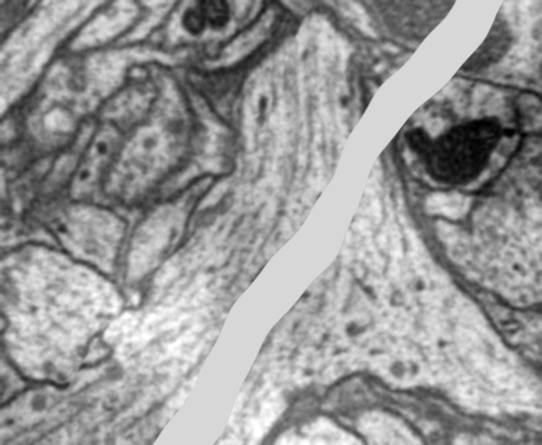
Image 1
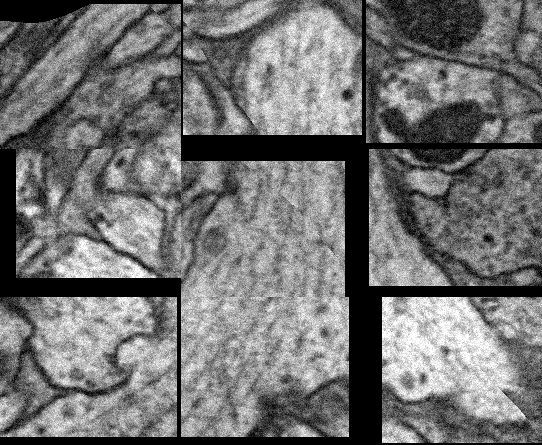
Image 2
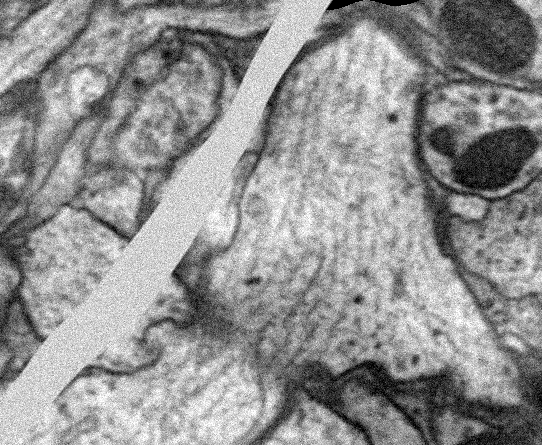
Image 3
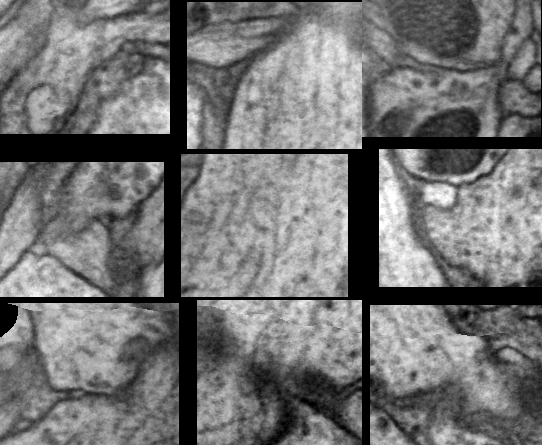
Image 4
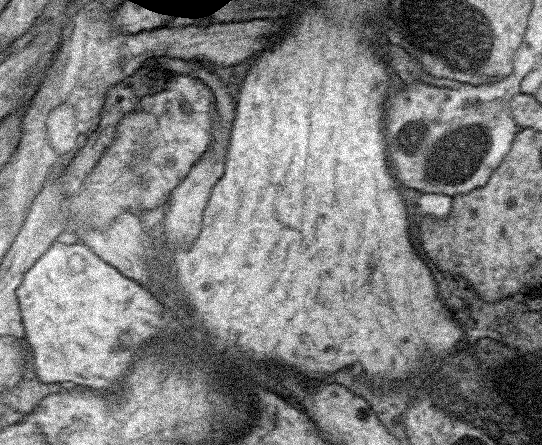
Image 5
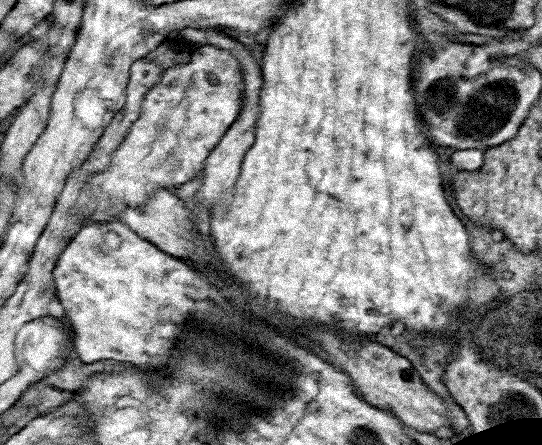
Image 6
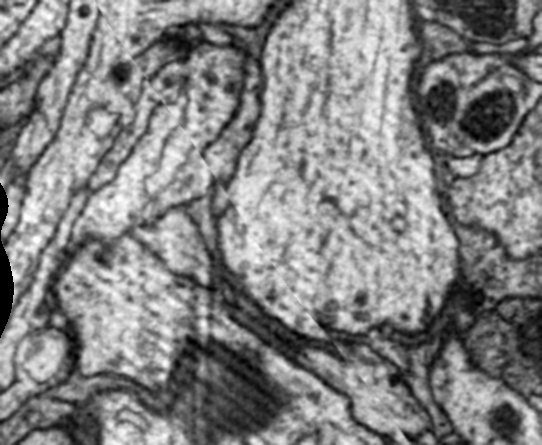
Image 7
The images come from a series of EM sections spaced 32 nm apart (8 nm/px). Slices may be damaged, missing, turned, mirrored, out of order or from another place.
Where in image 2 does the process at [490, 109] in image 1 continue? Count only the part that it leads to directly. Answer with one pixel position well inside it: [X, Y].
[431, 115]

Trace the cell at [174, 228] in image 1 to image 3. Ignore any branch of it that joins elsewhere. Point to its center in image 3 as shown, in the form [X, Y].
[212, 227]

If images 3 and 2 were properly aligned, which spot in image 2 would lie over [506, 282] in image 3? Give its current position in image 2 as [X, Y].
[478, 261]

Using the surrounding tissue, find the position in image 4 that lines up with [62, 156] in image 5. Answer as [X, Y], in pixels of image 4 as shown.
[33, 167]

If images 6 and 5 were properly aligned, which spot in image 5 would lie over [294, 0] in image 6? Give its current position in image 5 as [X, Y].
[273, 34]

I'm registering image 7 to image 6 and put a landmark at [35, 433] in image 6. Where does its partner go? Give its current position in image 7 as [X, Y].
[33, 444]

